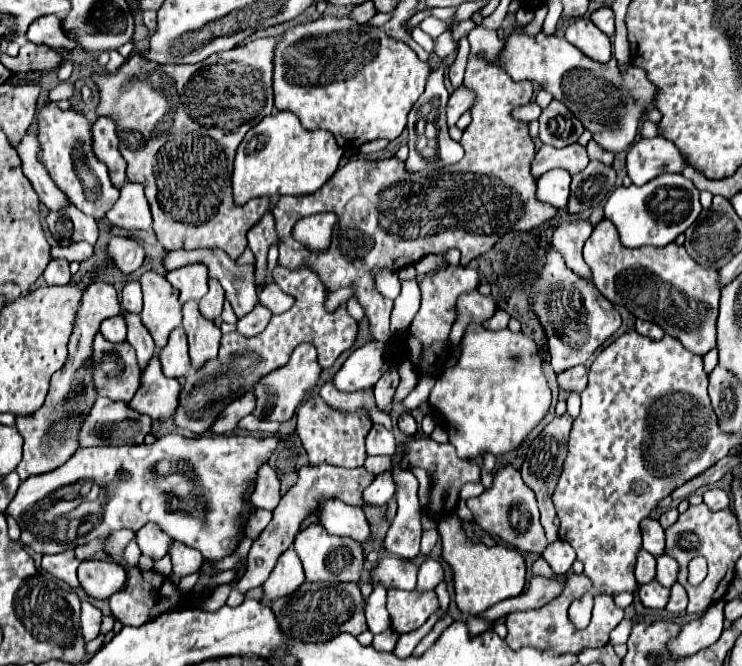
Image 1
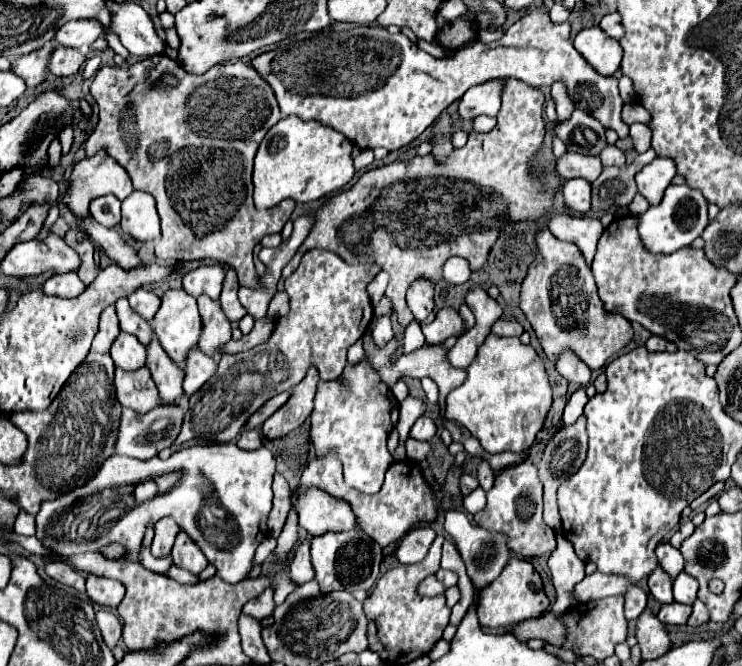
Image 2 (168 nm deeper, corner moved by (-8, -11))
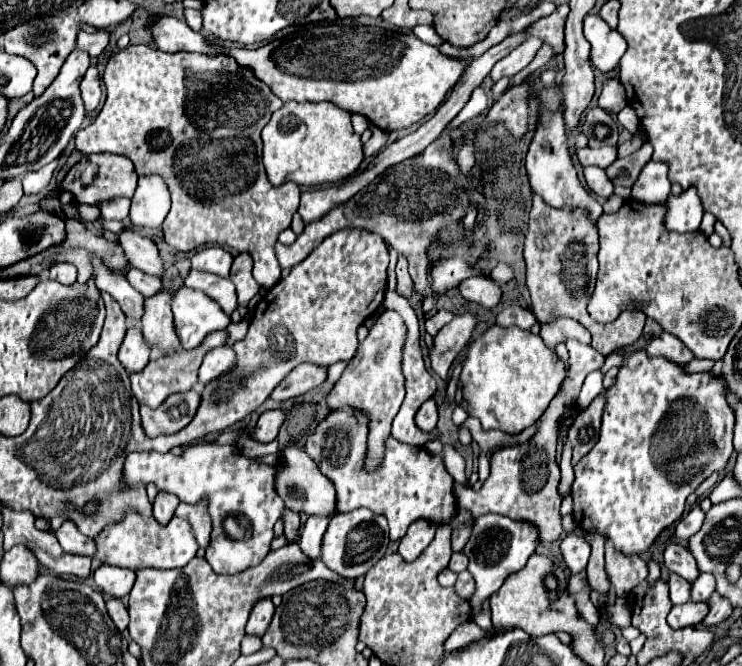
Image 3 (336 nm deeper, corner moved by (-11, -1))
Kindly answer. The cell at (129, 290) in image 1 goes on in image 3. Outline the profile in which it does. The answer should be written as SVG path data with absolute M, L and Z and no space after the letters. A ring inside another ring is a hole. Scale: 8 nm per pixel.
M129 269L127 273L127 281L133 285L133 289L137 289L145 299L153 297L155 293L159 293L159 289L163 289L163 281L159 277L151 277L139 269Z

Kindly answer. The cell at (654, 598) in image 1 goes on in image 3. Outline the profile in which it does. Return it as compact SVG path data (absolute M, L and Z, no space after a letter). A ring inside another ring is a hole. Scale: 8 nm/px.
M687 601L683 605L673 605L669 615L667 615L667 623L673 629L681 629L681 627L689 627L689 625L697 625L701 623L701 619L707 615L709 605L707 603L693 603Z

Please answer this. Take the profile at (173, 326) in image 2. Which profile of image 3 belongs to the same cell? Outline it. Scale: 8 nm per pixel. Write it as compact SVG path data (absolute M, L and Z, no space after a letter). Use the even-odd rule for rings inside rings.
M185 285L173 293L171 311L175 333L183 349L197 347L207 333L225 329L231 323L231 319L221 311L221 307L213 299Z

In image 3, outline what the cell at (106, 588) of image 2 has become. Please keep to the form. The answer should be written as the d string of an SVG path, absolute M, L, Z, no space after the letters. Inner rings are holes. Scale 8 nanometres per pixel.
M101 565L95 571L93 579L103 593L119 599L131 591L131 587L135 583L135 571L113 567L113 565Z

